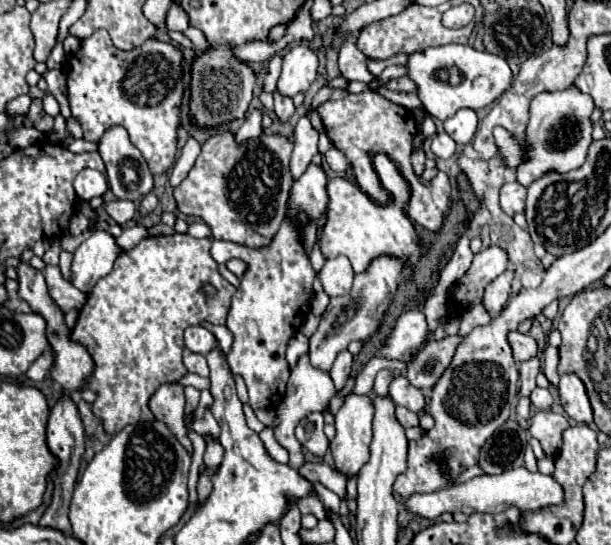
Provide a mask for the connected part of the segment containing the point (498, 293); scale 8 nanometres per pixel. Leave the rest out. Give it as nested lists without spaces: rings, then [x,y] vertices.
[[[502,272],[492,284],[488,284],[484,298],[482,298],[482,306],[486,308],[486,312],[490,316],[498,316],[502,312],[502,308],[506,306],[506,300],[510,296],[510,282],[512,282],[512,272]]]

